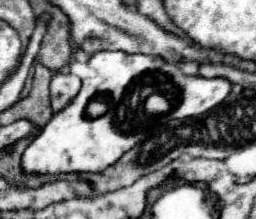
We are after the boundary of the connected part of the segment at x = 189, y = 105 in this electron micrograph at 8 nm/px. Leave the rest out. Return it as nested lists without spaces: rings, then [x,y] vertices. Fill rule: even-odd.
[[[99,51],[89,59],[89,77],[83,79],[79,95],[59,113],[53,113],[41,133],[29,143],[21,157],[21,171],[25,175],[63,175],[63,173],[101,173],[133,145],[137,145],[147,131],[145,99],[153,93],[163,95],[171,105],[171,119],[187,119],[207,113],[219,105],[233,89],[225,77],[205,79],[197,75],[183,75],[181,67],[159,57],[129,55],[123,51]],[[89,101],[105,103],[105,113],[89,117]]]

